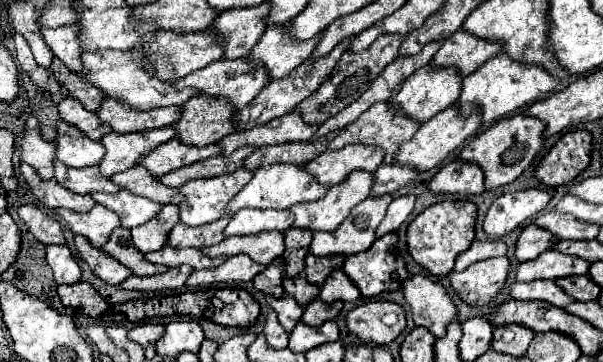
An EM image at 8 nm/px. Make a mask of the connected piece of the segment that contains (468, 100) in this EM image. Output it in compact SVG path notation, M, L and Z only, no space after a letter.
M497 54L489 62L485 62L479 70L463 78L463 90L459 98L459 106L463 114L471 114L475 108L483 110L483 122L491 124L513 110L525 108L531 102L537 102L549 96L557 88L559 80L553 78L547 70L539 66L521 66L521 62L513 62L513 58L505 58L505 54Z

